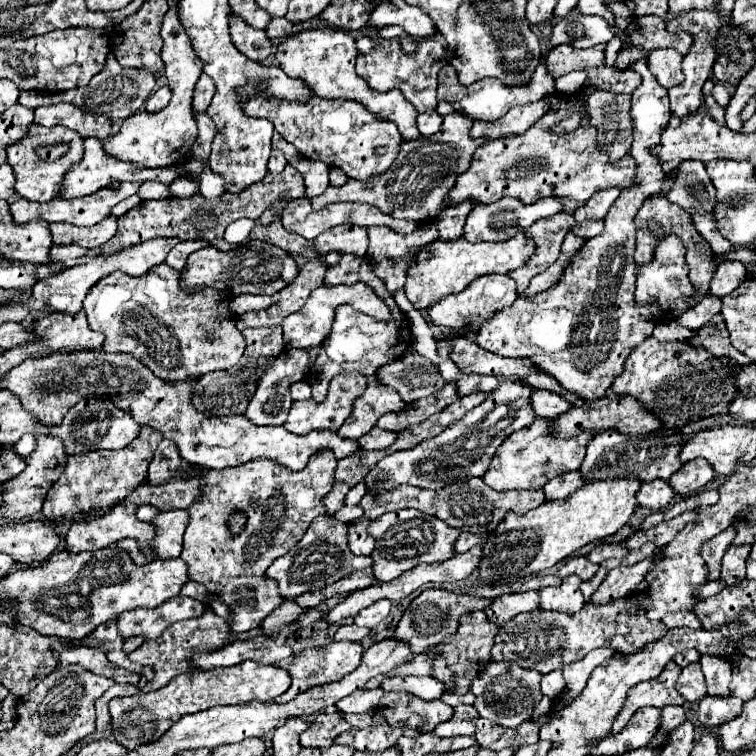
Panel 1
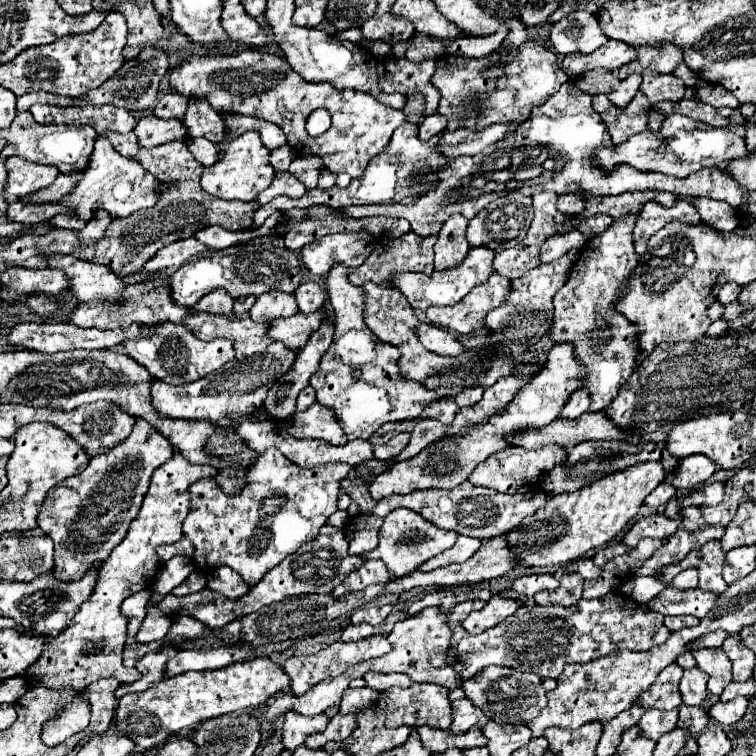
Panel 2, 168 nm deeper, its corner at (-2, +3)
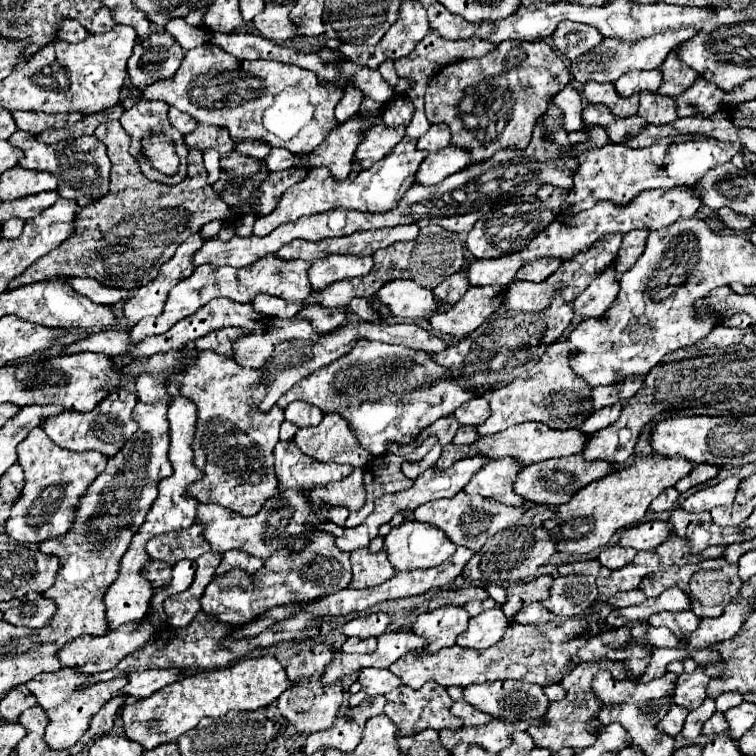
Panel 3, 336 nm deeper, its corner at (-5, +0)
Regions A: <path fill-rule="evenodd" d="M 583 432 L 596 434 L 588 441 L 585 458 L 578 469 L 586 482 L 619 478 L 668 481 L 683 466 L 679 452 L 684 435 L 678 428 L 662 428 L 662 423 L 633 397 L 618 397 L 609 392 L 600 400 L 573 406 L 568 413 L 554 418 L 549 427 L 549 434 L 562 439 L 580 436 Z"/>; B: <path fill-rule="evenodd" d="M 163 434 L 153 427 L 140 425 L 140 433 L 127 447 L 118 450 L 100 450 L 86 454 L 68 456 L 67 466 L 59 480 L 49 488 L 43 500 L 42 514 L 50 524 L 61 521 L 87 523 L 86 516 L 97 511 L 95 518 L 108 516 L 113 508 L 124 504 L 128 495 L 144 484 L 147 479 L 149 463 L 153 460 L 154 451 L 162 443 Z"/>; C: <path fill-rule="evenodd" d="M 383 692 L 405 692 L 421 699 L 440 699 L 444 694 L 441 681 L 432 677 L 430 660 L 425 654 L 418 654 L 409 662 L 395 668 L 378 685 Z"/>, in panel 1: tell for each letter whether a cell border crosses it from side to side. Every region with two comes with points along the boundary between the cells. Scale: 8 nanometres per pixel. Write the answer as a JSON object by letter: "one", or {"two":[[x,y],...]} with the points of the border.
{"A":{"two":[[661,428],[652,430],[644,435],[634,436],[623,435],[613,429],[595,433]]},"B":"one","C":{"two":[[431,676],[407,673],[405,675],[385,677]]}}

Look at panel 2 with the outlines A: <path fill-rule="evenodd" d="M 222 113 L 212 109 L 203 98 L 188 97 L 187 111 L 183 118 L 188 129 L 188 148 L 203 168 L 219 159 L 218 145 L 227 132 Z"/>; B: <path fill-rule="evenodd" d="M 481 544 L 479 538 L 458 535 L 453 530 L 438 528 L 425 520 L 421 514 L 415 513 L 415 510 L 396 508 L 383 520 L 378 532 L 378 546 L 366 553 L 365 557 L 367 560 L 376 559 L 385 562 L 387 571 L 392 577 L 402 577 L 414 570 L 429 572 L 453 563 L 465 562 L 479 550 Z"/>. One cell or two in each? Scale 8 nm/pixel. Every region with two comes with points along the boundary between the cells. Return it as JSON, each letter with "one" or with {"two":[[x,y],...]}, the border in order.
{"A":{"two":[[189,138],[202,136],[217,145]]},"B":{"two":[[458,535],[454,543],[445,551],[427,559],[418,569]]}}

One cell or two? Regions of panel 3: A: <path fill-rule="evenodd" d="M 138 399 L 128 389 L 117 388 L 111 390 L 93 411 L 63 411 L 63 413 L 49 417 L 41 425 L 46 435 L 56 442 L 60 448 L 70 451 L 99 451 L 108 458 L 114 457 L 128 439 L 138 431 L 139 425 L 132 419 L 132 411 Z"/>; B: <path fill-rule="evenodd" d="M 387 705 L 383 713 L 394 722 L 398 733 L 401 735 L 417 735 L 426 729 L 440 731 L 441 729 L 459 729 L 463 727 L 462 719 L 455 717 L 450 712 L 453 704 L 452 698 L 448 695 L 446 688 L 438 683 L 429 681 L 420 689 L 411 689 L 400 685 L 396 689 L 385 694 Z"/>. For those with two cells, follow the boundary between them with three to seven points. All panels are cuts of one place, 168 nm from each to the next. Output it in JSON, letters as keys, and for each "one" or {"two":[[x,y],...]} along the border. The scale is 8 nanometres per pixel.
{"A":"one","B":"one"}

